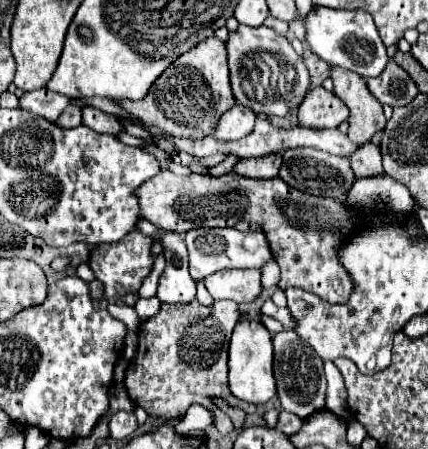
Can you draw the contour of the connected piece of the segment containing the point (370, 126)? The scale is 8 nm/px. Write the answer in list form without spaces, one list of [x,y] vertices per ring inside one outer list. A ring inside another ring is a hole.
[[[329,67],[333,93],[349,107],[349,139],[357,145],[367,143],[375,133],[385,127],[381,103],[367,89],[365,79],[339,67]]]

